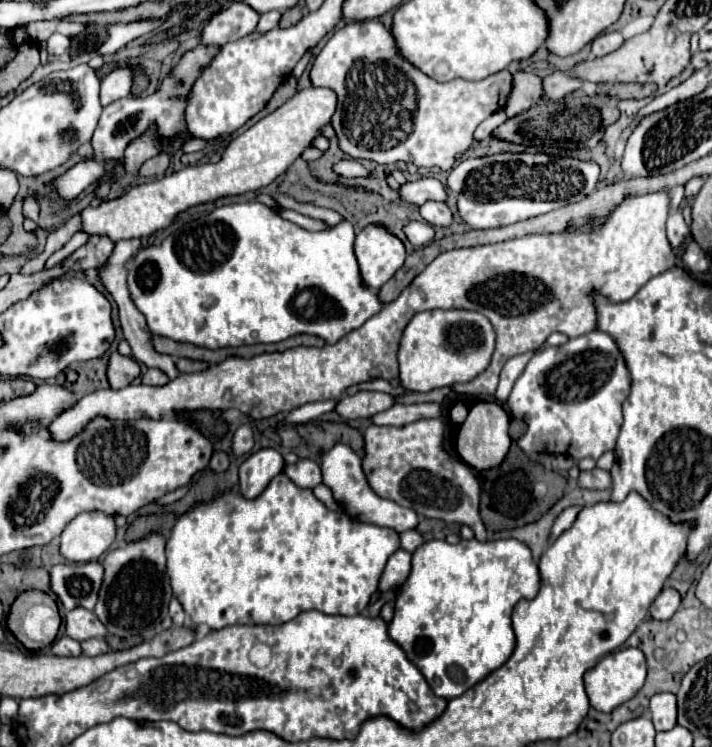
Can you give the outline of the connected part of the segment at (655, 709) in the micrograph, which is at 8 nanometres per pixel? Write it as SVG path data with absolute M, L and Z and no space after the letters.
M658 693L650 699L650 715L656 731L668 731L676 727L676 695Z

